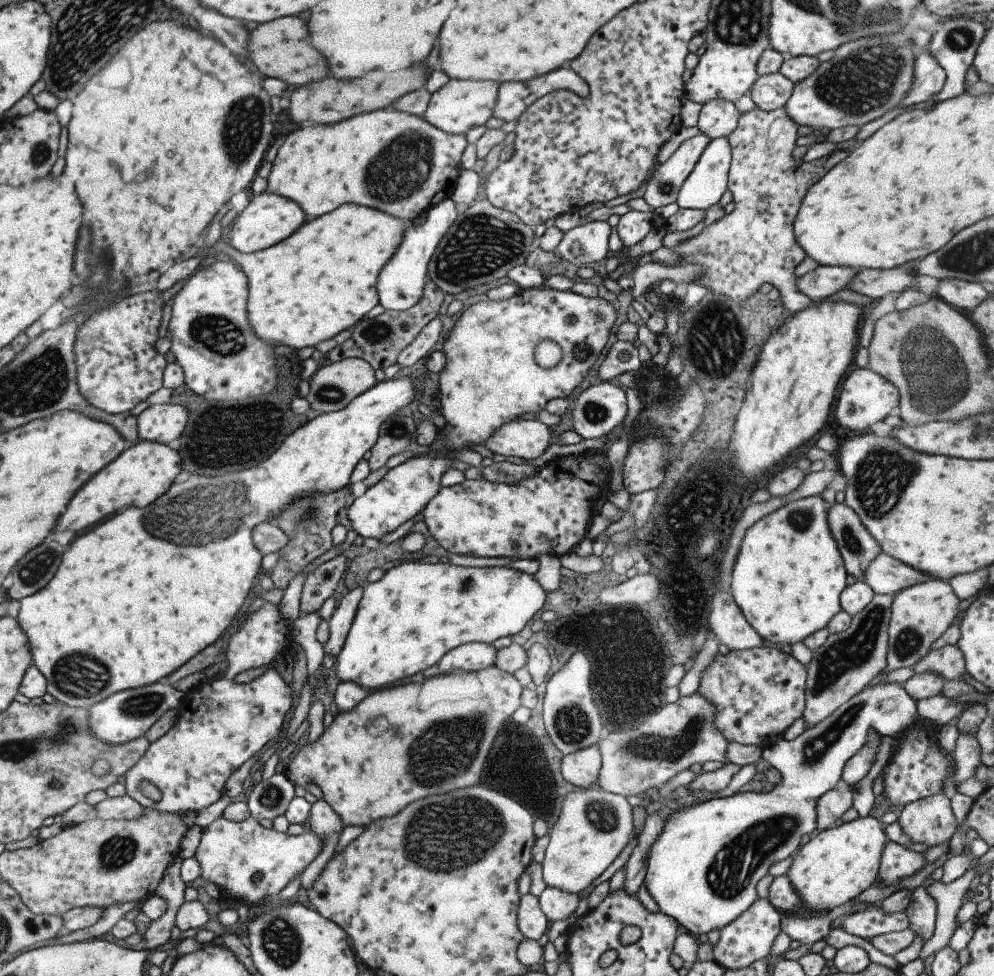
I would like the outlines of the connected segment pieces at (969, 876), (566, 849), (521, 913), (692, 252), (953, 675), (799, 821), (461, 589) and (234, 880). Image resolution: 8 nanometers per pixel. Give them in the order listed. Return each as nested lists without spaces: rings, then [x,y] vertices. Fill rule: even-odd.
[[[969,867],[963,876],[949,884],[941,884],[941,881],[928,884],[926,892],[935,901],[936,918],[933,934],[923,942],[921,950],[917,952],[918,958],[924,959],[948,946],[949,939],[955,930],[955,914],[963,904],[963,894],[967,894],[967,888],[972,889],[975,882],[976,872]]]
[[[597,784],[568,792],[563,798],[560,813],[549,832],[541,878],[547,886],[575,893],[587,888],[629,842],[631,837],[631,806],[625,796],[607,792]]]
[[[527,892],[520,896],[517,907],[516,926],[523,938],[536,941],[547,929],[547,918],[543,916],[537,896]]]
[[[784,106],[769,112],[763,112],[755,107],[745,114],[740,114],[735,130],[726,136],[731,155],[727,193],[732,195],[733,210],[719,217],[719,220],[713,224],[702,228],[693,238],[687,238],[681,244],[671,248],[671,252],[677,254],[675,266],[697,264],[703,268],[701,276],[695,282],[701,284],[706,290],[711,290],[713,294],[723,296],[733,303],[743,303],[743,300],[750,299],[761,284],[767,282],[778,290],[780,294],[778,299],[791,315],[797,314],[799,310],[807,308],[811,303],[810,298],[799,292],[795,286],[797,282],[797,277],[794,275],[795,266],[805,258],[806,254],[803,248],[795,242],[793,220],[795,220],[799,204],[807,188],[813,186],[816,180],[825,176],[835,164],[848,155],[848,150],[836,149],[831,154],[821,156],[811,162],[795,160],[791,158],[791,152],[795,148],[796,137],[795,122],[785,114]]]
[[[953,644],[930,650],[912,668],[914,673],[925,671],[937,672],[944,681],[948,681],[958,679],[961,674],[964,674],[964,666],[963,654]]]
[[[880,684],[867,686],[854,694],[847,702],[835,708],[827,718],[820,720],[792,740],[775,738],[762,747],[760,758],[768,762],[778,772],[779,782],[769,792],[737,792],[726,798],[712,798],[700,803],[679,808],[665,819],[665,824],[651,844],[645,856],[645,876],[643,886],[647,894],[656,902],[659,912],[677,922],[680,929],[689,934],[706,935],[708,932],[725,928],[743,914],[758,896],[755,884],[765,874],[769,866],[784,860],[800,846],[801,837],[816,828],[816,800],[833,787],[840,786],[843,765],[857,752],[871,731],[878,735],[897,739],[913,720],[918,717],[915,701],[905,692],[901,684]]]
[[[403,562],[393,566],[375,582],[363,584],[355,616],[337,654],[335,676],[340,682],[353,682],[366,690],[393,686],[417,672],[429,668],[448,651],[465,643],[489,643],[521,631],[527,620],[545,602],[545,592],[533,579],[533,573],[515,568],[457,566],[451,562]]]
[[[219,817],[208,824],[200,836],[194,857],[211,891],[218,896],[230,896],[247,906],[261,902],[267,896],[279,894],[295,876],[300,876],[315,856],[322,853],[323,838],[305,830],[299,836],[266,829],[249,817],[241,822]]]

